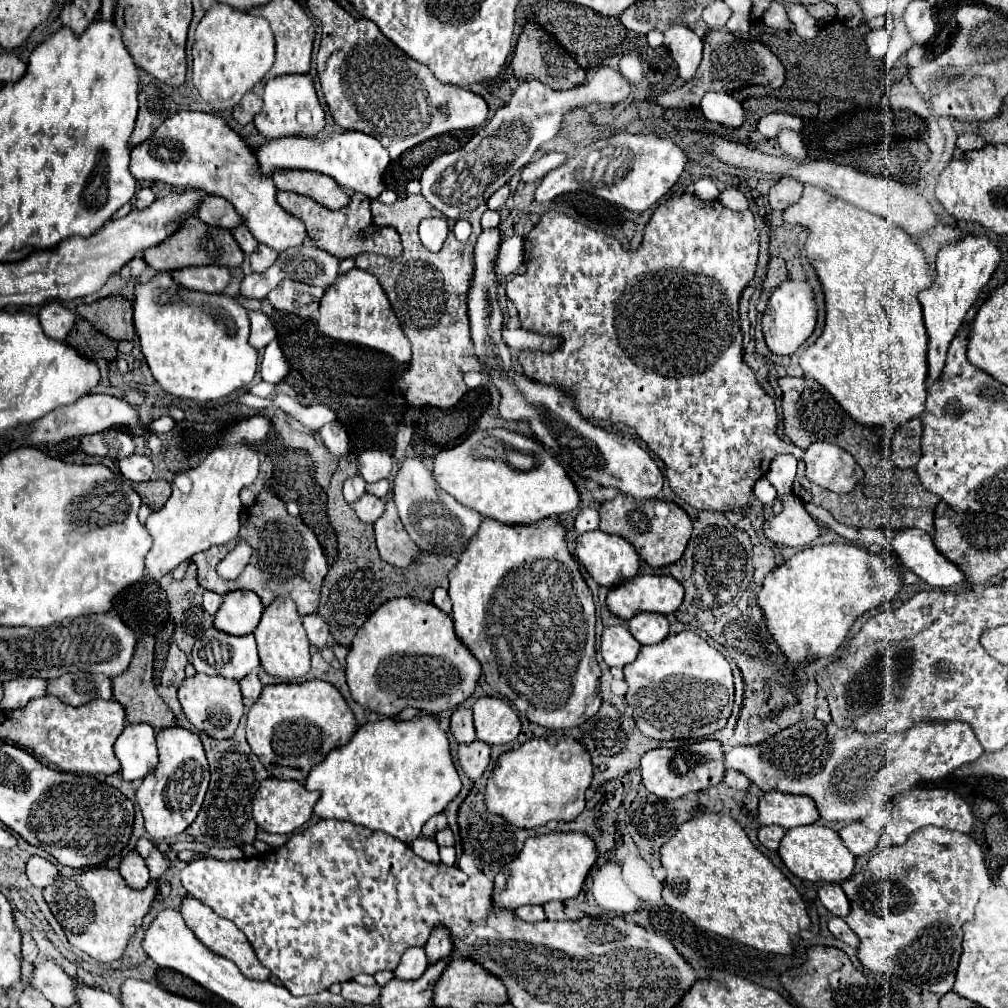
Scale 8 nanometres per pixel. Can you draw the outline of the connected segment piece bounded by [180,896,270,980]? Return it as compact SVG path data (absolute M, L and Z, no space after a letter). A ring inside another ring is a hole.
M186 896L184 902L182 902L182 908L180 908L180 914L186 922L186 926L194 932L194 936L206 946L210 948L214 954L218 956L224 956L228 960L232 960L240 972L246 976L246 978L254 978L254 980L268 980L270 972L256 960L256 954L254 954L254 948L250 946L250 942L246 940L246 936L226 918L220 918L212 908L208 908L206 904L202 904L200 900L194 900L192 896Z

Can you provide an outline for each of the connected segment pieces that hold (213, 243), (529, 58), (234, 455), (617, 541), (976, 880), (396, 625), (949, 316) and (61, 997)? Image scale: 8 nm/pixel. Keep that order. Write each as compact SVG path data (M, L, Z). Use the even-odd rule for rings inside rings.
M190 218L184 228L180 228L174 236L164 240L158 246L152 246L144 252L144 260L148 266L152 266L156 272L166 272L166 270L180 270L188 266L226 266L226 268L236 268L244 260L244 252L240 250L238 242L234 240L230 230L224 228L214 228L206 226L198 218Z
M528 22L524 32L518 38L518 44L512 56L512 68L518 82L538 80L550 86L552 90L570 90L574 86L580 86L586 80L586 72L574 62L574 58L570 58L570 54L534 22Z
M264 416L246 418L224 434L222 444L212 450L198 468L184 470L174 476L168 502L146 520L146 530L154 538L152 550L146 554L146 572L154 582L164 574L170 574L178 564L194 554L236 538L242 512L238 494L258 476L258 454L254 450L254 442L264 440L268 434L270 422Z
M602 530L580 534L576 538L574 554L580 560L580 564L588 570L588 574L594 578L594 582L598 582L600 586L608 586L608 588L634 578L640 568L640 556L634 550L634 546L630 546L630 542L626 542L624 538L614 536L614 534L606 534Z
M922 828L910 834L906 844L892 846L874 854L862 872L854 874L842 884L842 890L850 898L852 906L846 920L860 938L860 962L870 972L880 974L910 978L912 972L912 984L938 996L950 992L962 952L962 924L974 918L976 902L980 892L986 888L990 888L990 872L984 862L984 852L968 834L958 834L942 828Z
M392 598L384 602L364 626L356 632L346 658L346 680L352 692L352 698L364 708L380 716L396 716L404 708L416 708L424 714L440 714L460 706L474 694L474 688L482 676L482 666L462 646L462 640L454 632L454 622L448 614L436 608L432 602L422 602L418 598Z
M968 234L958 242L942 246L936 256L936 280L928 290L922 290L918 294L918 300L922 304L924 312L924 324L928 330L928 368L930 368L930 380L936 380L944 368L946 352L956 336L958 328L962 326L962 320L970 306L976 302L982 286L988 284L992 274L996 272L1000 264L1000 250L994 242L988 240L984 234Z
M44 962L36 964L32 986L38 988L54 1006L76 1006L76 992L74 988L82 984L76 976L66 974L58 964Z

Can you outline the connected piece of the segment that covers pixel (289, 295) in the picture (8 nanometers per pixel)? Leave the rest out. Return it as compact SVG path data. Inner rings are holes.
M282 280L268 294L268 302L280 312L296 314L300 318L310 318L318 310L322 294L324 294L324 288L308 286L294 280Z

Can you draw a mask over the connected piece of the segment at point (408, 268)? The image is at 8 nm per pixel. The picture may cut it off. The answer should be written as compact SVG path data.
M422 194L398 198L394 204L382 204L378 198L374 198L370 200L370 206L372 206L374 226L364 230L366 235L382 226L392 226L398 232L402 232L404 252L398 258L384 258L378 254L356 256L356 268L374 274L382 284L398 320L402 322L406 336L414 346L412 362L410 368L400 378L400 388L406 394L410 406L450 408L468 390L462 380L464 372L482 368L470 340L466 292L474 268L474 242L482 230L480 216L488 210L488 206L482 204L466 214L460 214L460 220L468 220L472 224L470 238L466 242L460 242L450 230L438 254L426 250L418 238L420 220L438 216L438 210L434 210L434 206L430 206Z

